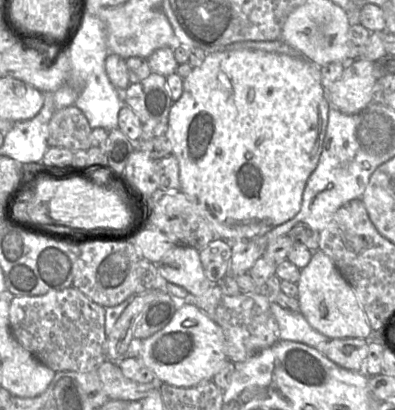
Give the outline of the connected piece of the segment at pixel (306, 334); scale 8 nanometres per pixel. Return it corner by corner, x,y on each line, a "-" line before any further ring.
275,301
270,302
270,309
279,326
280,341
294,341
316,347
322,342
331,340
315,330
301,314
282,308

